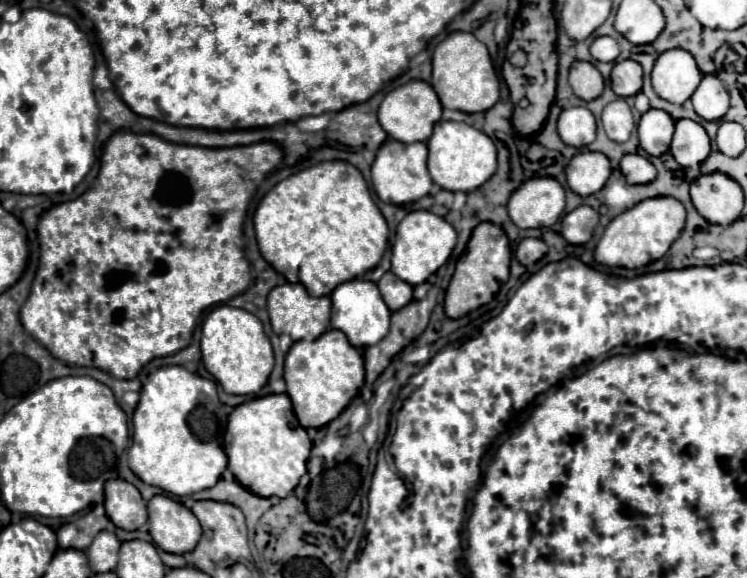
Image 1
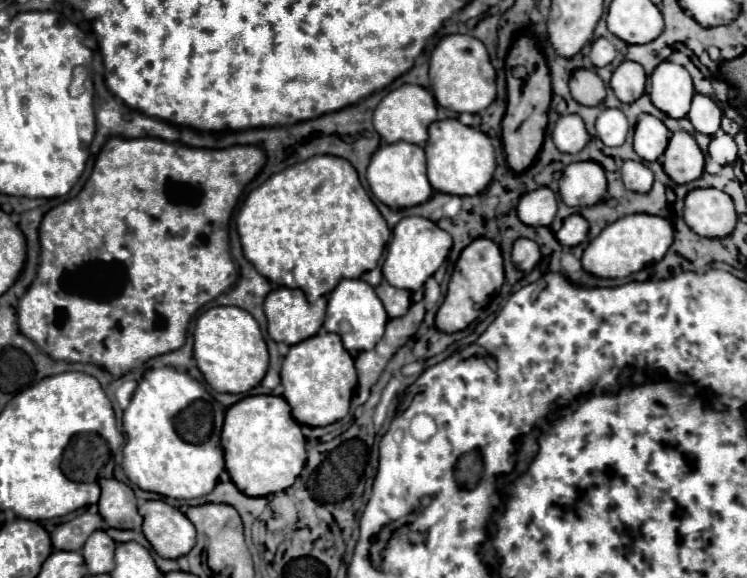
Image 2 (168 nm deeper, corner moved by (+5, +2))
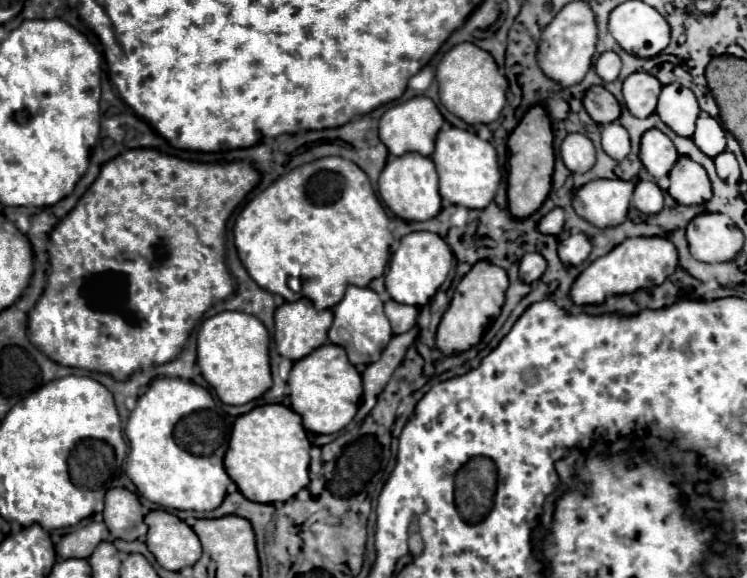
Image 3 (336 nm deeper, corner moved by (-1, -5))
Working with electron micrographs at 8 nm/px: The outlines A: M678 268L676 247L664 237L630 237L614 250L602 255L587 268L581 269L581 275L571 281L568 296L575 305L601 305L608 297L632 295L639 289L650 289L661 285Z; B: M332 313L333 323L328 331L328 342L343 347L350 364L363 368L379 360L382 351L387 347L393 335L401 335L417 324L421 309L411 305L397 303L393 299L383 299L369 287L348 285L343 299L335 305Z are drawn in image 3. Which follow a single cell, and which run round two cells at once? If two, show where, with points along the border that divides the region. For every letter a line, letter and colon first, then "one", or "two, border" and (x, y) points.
A: one
B: two, border (385, 299), (383, 311), (394, 333)

